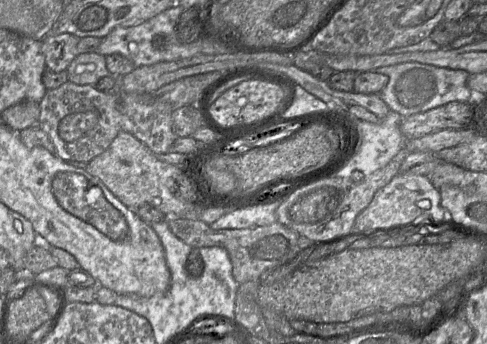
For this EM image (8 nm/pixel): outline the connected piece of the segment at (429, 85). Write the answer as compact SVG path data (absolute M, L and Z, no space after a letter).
M406 62L379 67L372 71L388 76L388 83L379 95L390 110L399 113L402 117L425 112L453 101L468 102L471 97L471 90L468 87L470 74L464 70Z

